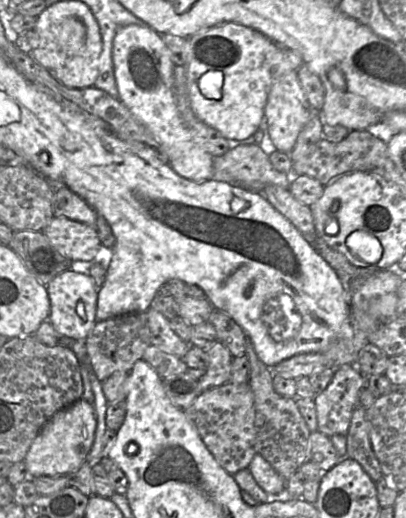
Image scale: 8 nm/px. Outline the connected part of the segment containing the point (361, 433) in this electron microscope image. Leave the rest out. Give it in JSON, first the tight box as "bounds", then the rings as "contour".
{"bounds":[346,404,384,482],"contour":[[[361,404],[353,411],[346,437],[346,457],[356,460],[374,482],[382,479],[384,475],[381,464],[373,450],[370,440],[366,409]]]}

